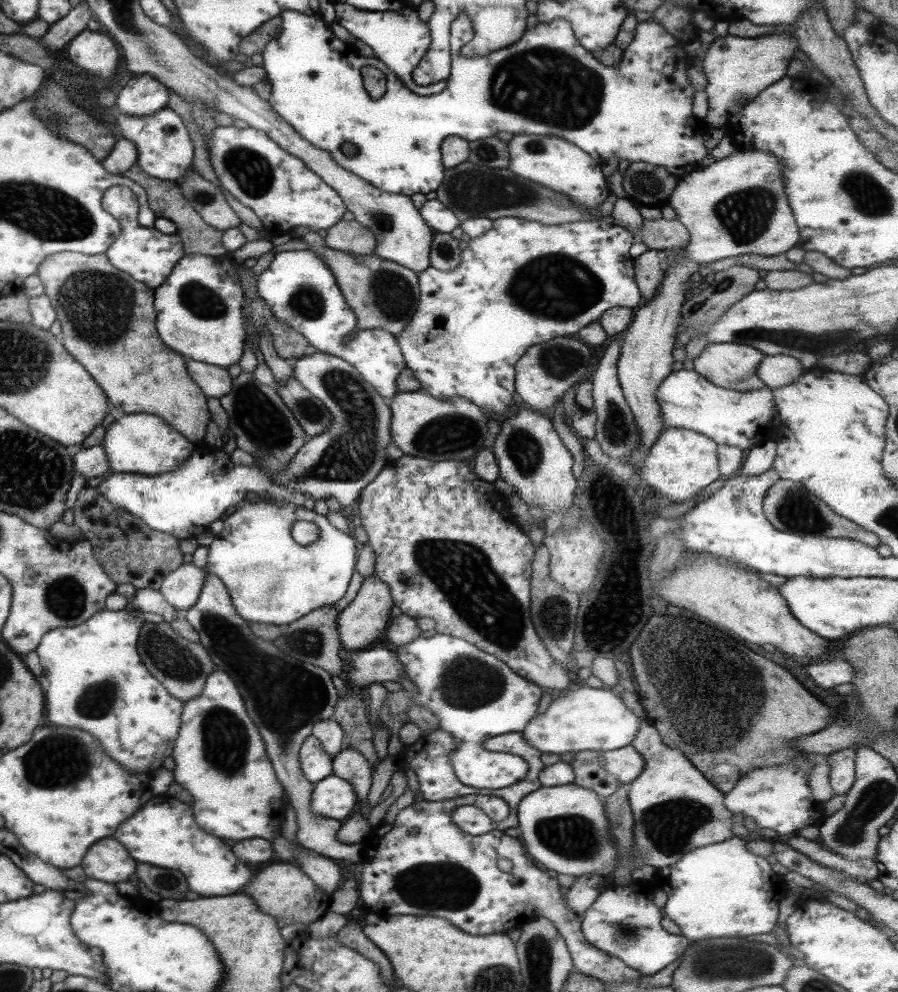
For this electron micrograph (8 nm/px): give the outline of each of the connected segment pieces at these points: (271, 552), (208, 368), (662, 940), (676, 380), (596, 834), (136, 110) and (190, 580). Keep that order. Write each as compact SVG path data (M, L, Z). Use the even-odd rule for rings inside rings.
M243 502L228 512L222 525L222 530L213 535L213 540L207 547L207 570L223 582L235 613L243 620L275 626L286 625L311 611L331 607L343 598L355 569L359 546L351 534L335 528L325 516L316 514L313 510L299 508L295 504ZM296 522L315 525L319 530L319 539L307 545L295 543L290 532Z
M187 360L185 366L189 372L189 378L201 388L206 398L219 399L230 392L233 379L225 369L204 363L199 364L193 360Z
M621 886L613 890L598 893L589 908L580 916L581 932L586 942L594 948L611 954L629 968L649 976L671 964L683 953L687 946L685 937L667 933L659 922L661 909L657 908L647 894L647 890L639 890L637 886Z
M677 370L667 375L655 392L661 422L667 428L685 428L707 436L717 445L740 449L753 448L766 440L767 426L776 414L772 390L736 392L707 382L694 370Z
M575 786L535 788L525 794L517 806L518 828L521 842L537 863L543 864L552 875L564 874L572 877L582 875L603 876L618 867L617 851L608 832L604 807L600 796L593 791Z
M138 75L119 90L113 106L125 116L149 116L166 107L167 96L165 85L149 75Z
M192 562L179 565L164 576L158 591L173 608L186 611L197 601L203 584L203 574L205 571Z

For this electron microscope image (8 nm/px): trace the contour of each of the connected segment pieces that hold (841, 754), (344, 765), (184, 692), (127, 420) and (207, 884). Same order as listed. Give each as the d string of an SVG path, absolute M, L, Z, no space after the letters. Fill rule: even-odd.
M843 748L826 756L829 759L829 784L835 794L845 794L854 778L854 748Z
M345 745L339 754L333 756L331 764L333 774L351 784L356 798L359 801L365 799L372 783L369 762L357 750Z
M143 621L137 637L137 654L143 666L156 678L171 696L182 703L200 695L205 677L212 671L209 654L201 643L192 643L173 632L169 623Z
M125 414L105 430L102 444L111 472L133 473L145 476L173 471L179 467L191 453L195 452L194 443L173 432L171 426L153 414Z
M168 794L147 800L129 820L119 824L113 838L123 844L129 856L137 862L179 870L185 876L189 890L197 892L199 896L235 894L253 876L253 872L241 864L221 840L195 828L191 808L187 804ZM185 822L189 822L189 828L185 828Z

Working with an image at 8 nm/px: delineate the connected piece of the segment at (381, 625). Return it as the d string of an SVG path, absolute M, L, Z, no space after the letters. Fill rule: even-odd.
M373 575L364 577L355 598L337 615L337 636L340 646L347 650L362 650L385 630L390 622L391 607L394 605L385 582Z

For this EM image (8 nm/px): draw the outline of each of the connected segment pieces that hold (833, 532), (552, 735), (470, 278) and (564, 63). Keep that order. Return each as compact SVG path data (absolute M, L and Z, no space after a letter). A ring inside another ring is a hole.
M780 479L773 482L765 492L762 502L762 511L767 522L781 532L797 533L801 536L823 536L825 538L849 538L875 548L879 542L877 536L850 520L835 514L801 483Z
M581 687L577 690L565 690L561 695L553 694L547 709L541 714L535 713L520 733L523 734L523 740L540 753L560 755L566 752L574 753L586 750L608 751L630 745L639 729L639 723L641 723L641 719L625 706L619 694L614 690L604 687Z
M512 216L497 218L492 220L491 224L491 228L467 242L467 247L461 251L459 265L451 271L440 271L429 266L423 272L416 273L420 294L419 302L416 311L411 315L411 319L407 321L405 328L396 337L396 344L400 348L404 368L407 368L415 376L415 380L421 384L420 390L425 394L439 401L453 399L454 397L463 398L471 402L471 405L479 408L487 416L487 420L489 418L501 420L505 416L509 416L513 406L515 406L513 401L513 394L515 393L514 365L527 351L527 348L559 336L574 336L581 328L599 320L602 312L609 307L633 308L637 306L641 300L641 295L637 284L635 284L634 258L631 258L627 253L631 244L635 242L635 238L623 226L609 224L607 221L587 222L587 220L544 225L534 220Z
M286 10L279 14L281 17L281 32L275 40L269 40L261 52L262 66L264 70L264 80L269 83L270 97L268 98L269 106L283 118L286 124L289 124L293 131L303 140L307 140L309 144L313 144L315 148L329 152L329 156L339 164L341 168L345 168L347 172L353 172L355 176L369 182L371 186L379 188L381 192L391 194L402 194L410 197L412 194L427 194L433 192L441 180L443 180L444 166L440 160L440 142L447 136L456 136L466 141L473 141L493 136L497 132L511 132L511 134L547 134L547 136L557 136L563 138L571 144L577 146L583 152L587 153L597 164L603 165L611 156L617 156L617 160L625 159L629 163L645 162L655 166L662 166L669 171L669 174L679 177L699 169L707 161L708 149L703 145L703 137L707 134L710 128L703 120L695 117L691 113L693 95L695 89L691 86L686 75L686 70L690 66L689 58L683 50L683 44L675 37L671 36L660 24L652 19L639 21L633 32L633 40L629 42L629 46L625 46L621 52L621 62L619 68L611 68L611 66L603 66L588 50L585 50L579 43L573 46L565 46L563 44L563 18L555 18L548 23L537 23L533 27L525 29L525 33L521 35L519 40L513 44L507 45L505 48L487 53L485 56L463 57L453 54L453 44L449 46L450 56L450 73L446 78L447 84L445 88L435 94L429 96L417 96L417 94L409 91L407 87L393 74L380 60L375 60L375 57L357 56L356 52L333 36L329 25L321 20L317 15L307 16L297 11ZM361 66L373 66L380 70L386 78L386 91L376 100L373 100L363 89L363 82L359 76Z

